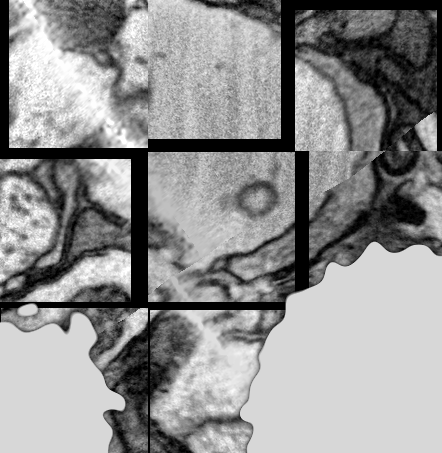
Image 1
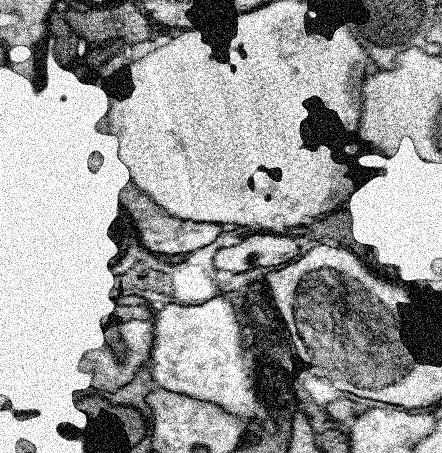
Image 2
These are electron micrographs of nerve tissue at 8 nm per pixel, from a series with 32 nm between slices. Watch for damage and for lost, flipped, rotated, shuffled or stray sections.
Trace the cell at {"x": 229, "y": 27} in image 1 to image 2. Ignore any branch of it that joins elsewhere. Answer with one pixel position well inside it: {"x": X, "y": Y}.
{"x": 247, "y": 126}

